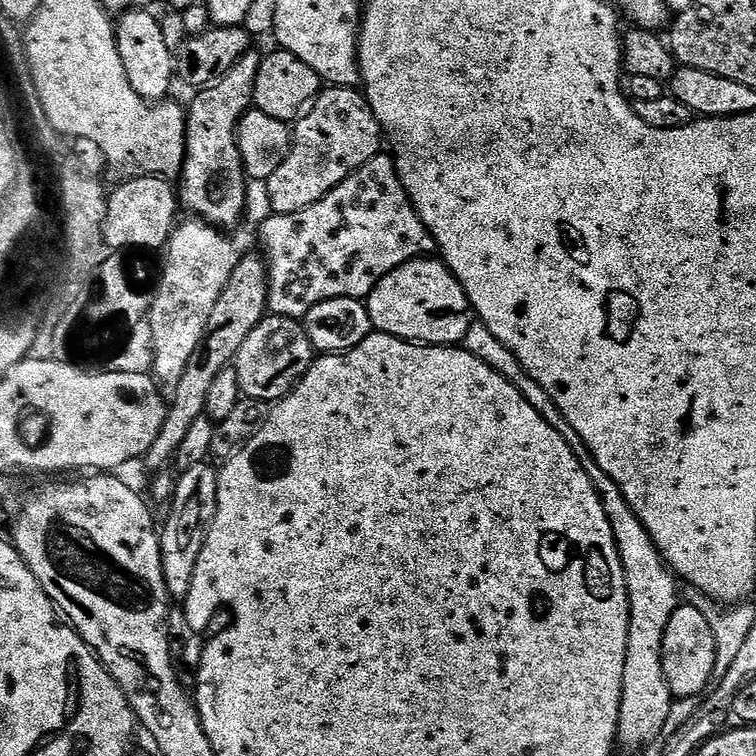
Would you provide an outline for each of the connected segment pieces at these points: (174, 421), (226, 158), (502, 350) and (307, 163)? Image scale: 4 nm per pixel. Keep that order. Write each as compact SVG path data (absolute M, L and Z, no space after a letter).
M245 253L235 266L230 281L226 284L221 297L218 298L213 313L210 314L203 342L187 362L186 370L183 371L178 386L172 389L174 398L170 400L170 407L165 411L163 428L144 457L146 467L150 472L163 471L173 461L178 446L186 438L190 426L204 415L207 391L210 390L215 375L235 361L236 354L242 348L242 343L246 342L247 335L267 315L267 307L267 263L259 253L257 255Z
M249 50L242 58L238 58L235 66L215 84L209 84L207 88L199 89L192 100L192 105L187 105L186 115L186 146L184 147L184 166L182 175L178 180L178 200L181 205L189 208L193 217L207 220L209 224L221 229L229 230L244 216L244 203L248 200L248 188L244 163L240 157L240 151L236 145L236 131L240 120L253 107L254 86L256 75L260 69L261 53Z
M479 322L472 323L466 338L462 341L462 347L470 354L474 354L474 358L486 362L486 366L502 374L502 378L509 380L524 395L526 402L530 402L530 406L534 406L534 410L538 410L538 414L542 414L542 418L546 418L546 422L550 422L550 426L554 426L554 430L558 430L558 434L566 438L570 450L574 450L574 458L578 458L582 470L590 474L590 482L594 482L594 490L600 495L602 510L606 510L606 518L610 522L610 530L618 546L618 558L622 562L628 591L626 670L622 670L622 702L618 710L616 738L619 747L644 748L651 740L656 740L663 734L664 727L672 716L674 697L666 682L666 674L662 674L662 638L666 634L666 625L670 623L670 614L674 614L678 607L677 577L664 563L658 546L654 546L638 514L634 514L626 498L622 498L622 490L618 490L614 478L610 478L610 474L606 474L606 470L602 470L598 462L594 462L590 450L582 442L582 438L578 438L574 426L566 422L558 406L554 406L550 394L546 394L546 390L542 390L542 386L538 386L534 378L530 378L530 374L520 365L518 358L514 358L514 354L506 350L506 346L502 346L502 342L494 338L494 334L490 334L485 324Z
M325 87L307 111L295 121L286 162L282 162L282 166L278 166L278 170L274 170L266 181L271 211L281 216L306 210L306 206L318 202L349 174L357 172L362 165L370 162L370 158L381 155L381 152L380 123L374 118L363 91Z

